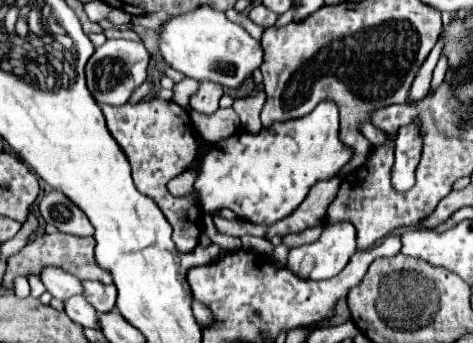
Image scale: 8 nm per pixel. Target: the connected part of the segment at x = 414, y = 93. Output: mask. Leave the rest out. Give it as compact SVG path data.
M438 40L426 58L426 61L422 64L422 67L420 67L410 89L409 103L416 103L428 94L433 70L441 57L442 47L442 41Z

